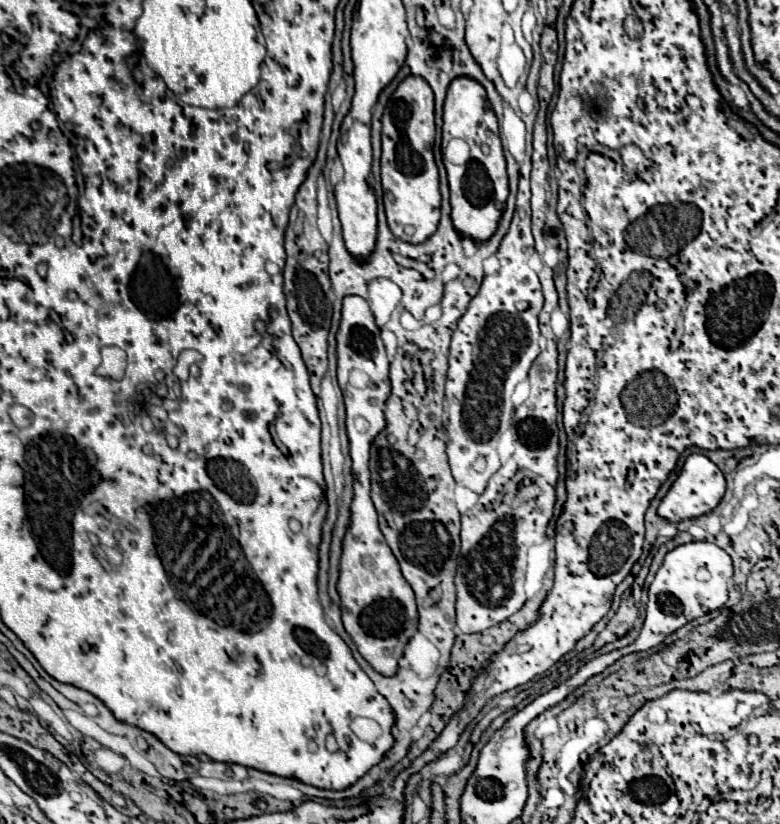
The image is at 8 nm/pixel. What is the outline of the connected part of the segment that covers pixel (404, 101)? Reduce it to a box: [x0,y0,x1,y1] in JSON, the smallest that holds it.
[383,76,441,244]

